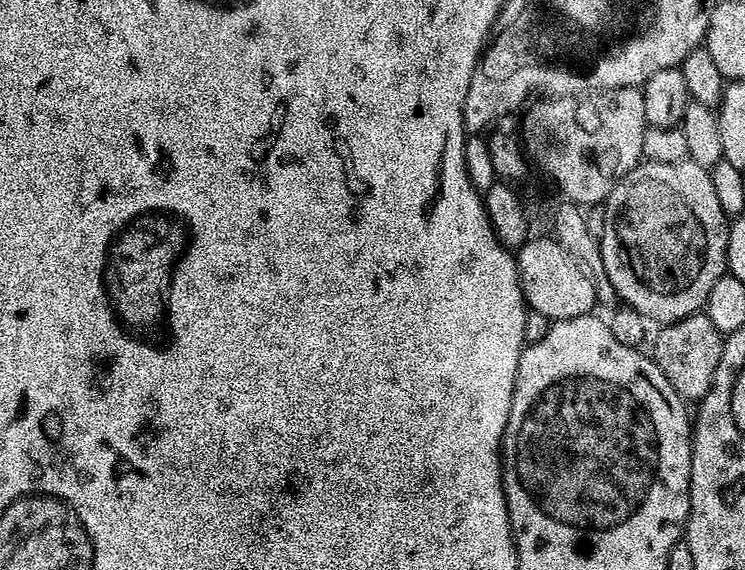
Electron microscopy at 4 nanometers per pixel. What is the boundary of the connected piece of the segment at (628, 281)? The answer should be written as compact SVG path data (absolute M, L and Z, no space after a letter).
M683 160L677 164L653 164L651 162L641 162L630 174L626 174L614 186L614 190L603 201L602 211L605 216L605 229L599 240L602 262L606 266L606 274L614 286L617 297L627 307L644 315L645 321L657 320L657 325L673 324L675 320L681 320L687 316L692 316L695 312L701 311L708 301L710 290L714 287L714 282L718 282L720 276L725 275L728 267L728 230L729 221L724 215L722 206L718 206L718 197L714 194L714 182L711 171L702 166L698 166L693 160Z

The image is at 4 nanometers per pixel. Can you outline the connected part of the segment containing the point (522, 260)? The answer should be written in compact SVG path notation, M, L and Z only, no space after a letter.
M529 238L515 253L525 305L531 311L542 314L549 322L589 315L597 307L596 291L594 286L590 286L590 278L582 274L578 262L566 254L564 247L555 238L547 239Z

